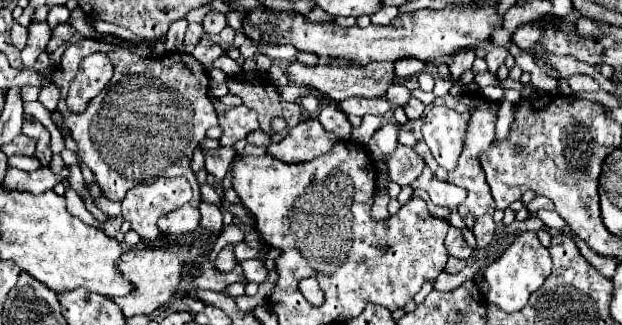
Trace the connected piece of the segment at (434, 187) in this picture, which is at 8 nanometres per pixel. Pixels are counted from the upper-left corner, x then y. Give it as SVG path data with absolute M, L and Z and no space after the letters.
M424 166L422 174L410 184L414 190L422 188L430 194L430 200L438 206L448 206L448 208L456 208L466 200L466 190L450 184L450 182L442 182L438 178L432 176L432 170L428 166Z

